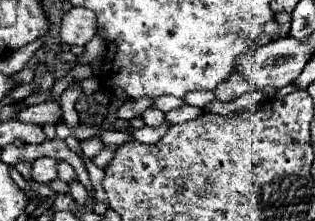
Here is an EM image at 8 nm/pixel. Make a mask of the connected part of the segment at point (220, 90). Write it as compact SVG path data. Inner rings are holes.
M232 73L224 83L220 83L214 89L214 95L218 101L232 101L232 99L238 99L240 95L244 95L246 91L250 91L250 83L246 83L246 79L242 79L242 75Z

